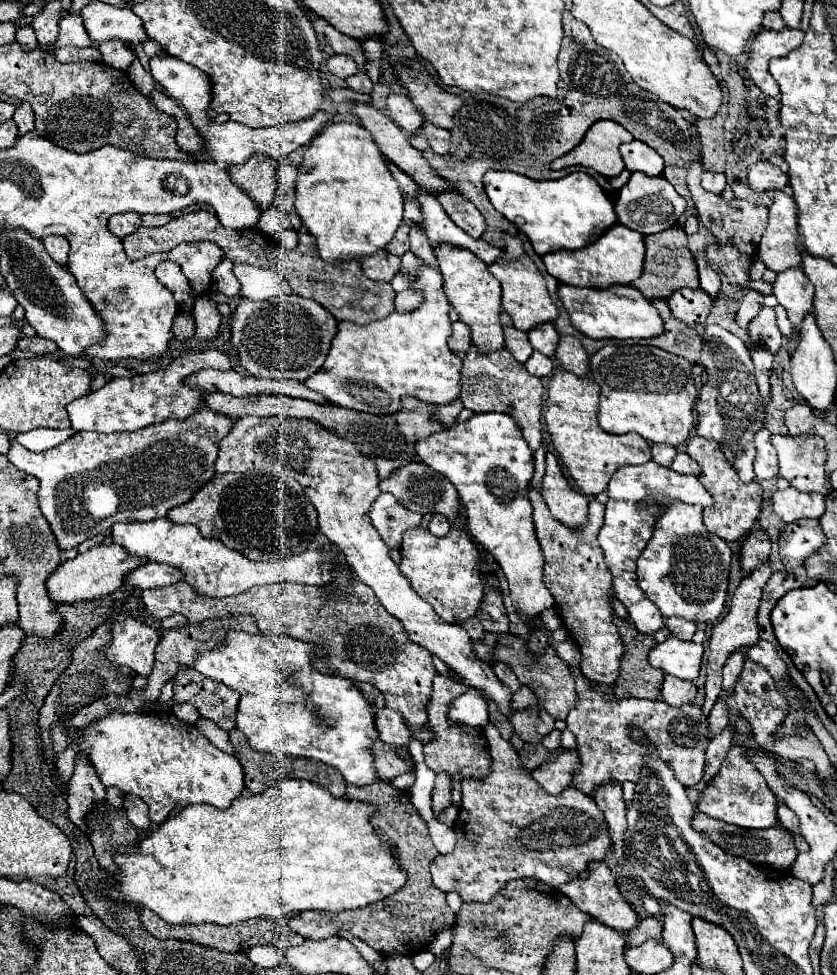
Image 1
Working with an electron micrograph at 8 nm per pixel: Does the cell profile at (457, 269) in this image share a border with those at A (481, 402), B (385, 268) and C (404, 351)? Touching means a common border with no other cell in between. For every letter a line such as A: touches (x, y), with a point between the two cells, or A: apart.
A: touches (486, 352)
B: apart
C: touches (443, 288)

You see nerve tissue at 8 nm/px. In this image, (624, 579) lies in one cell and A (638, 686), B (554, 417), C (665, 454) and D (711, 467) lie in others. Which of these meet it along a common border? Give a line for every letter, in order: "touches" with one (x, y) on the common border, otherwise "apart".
A: touches (638, 630)
B: touches (623, 466)
C: touches (660, 463)
D: touches (708, 492)

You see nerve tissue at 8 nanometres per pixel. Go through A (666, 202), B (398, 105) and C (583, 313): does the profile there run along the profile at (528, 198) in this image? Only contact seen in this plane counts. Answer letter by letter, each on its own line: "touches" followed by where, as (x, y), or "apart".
A: touches (615, 211)
B: apart
C: apart

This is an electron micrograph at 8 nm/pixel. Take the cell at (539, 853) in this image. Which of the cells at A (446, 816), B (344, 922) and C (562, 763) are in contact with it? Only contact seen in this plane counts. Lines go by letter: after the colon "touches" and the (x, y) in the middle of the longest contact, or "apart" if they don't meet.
A: touches (457, 816)
B: touches (431, 878)
C: touches (544, 789)

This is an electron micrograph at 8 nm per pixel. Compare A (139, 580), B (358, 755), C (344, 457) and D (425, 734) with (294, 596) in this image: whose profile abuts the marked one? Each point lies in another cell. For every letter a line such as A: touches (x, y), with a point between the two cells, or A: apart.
A: touches (162, 586)
B: touches (313, 656)
C: touches (392, 614)
D: touches (404, 719)

